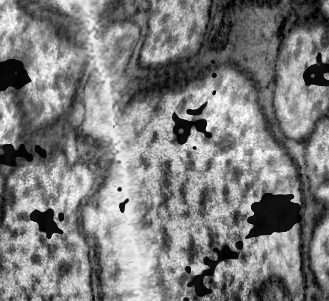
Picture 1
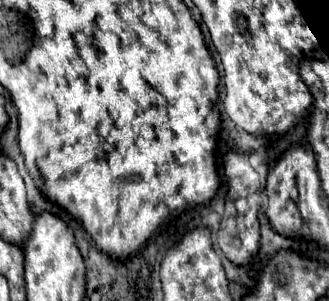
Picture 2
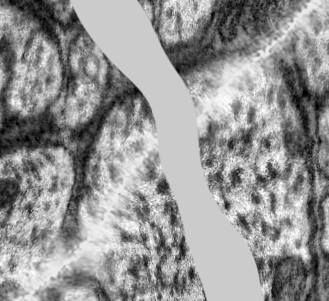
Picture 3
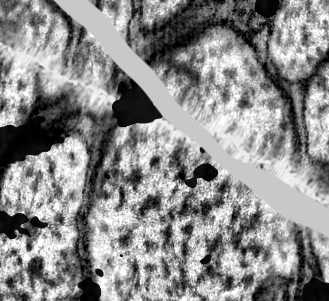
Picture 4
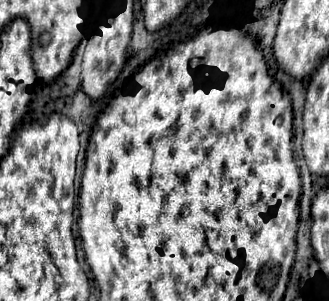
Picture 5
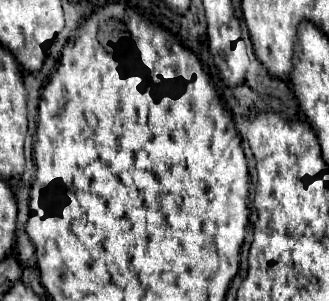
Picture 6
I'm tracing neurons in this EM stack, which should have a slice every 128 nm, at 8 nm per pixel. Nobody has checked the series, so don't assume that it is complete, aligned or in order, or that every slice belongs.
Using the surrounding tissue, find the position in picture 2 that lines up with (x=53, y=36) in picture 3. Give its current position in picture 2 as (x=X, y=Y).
(x=286, y=245)

